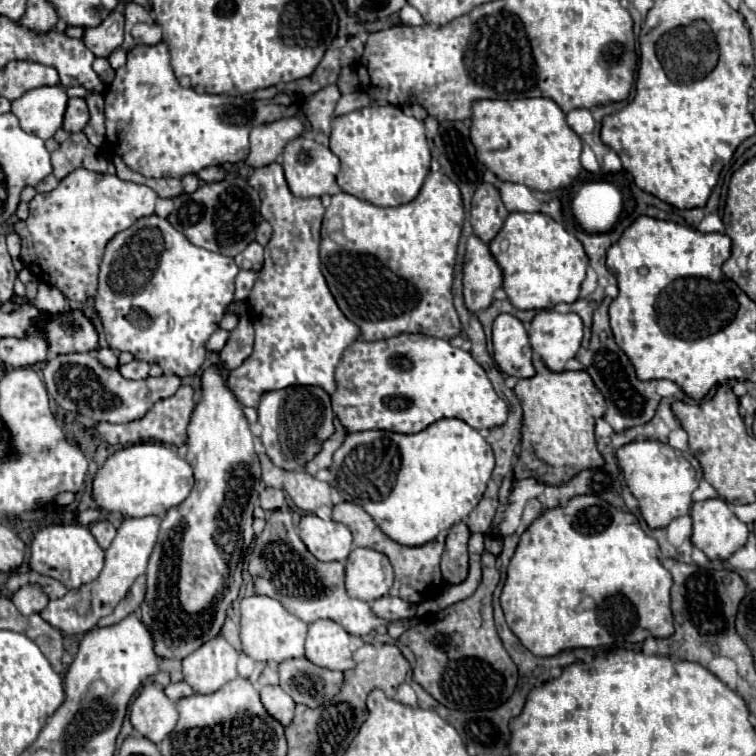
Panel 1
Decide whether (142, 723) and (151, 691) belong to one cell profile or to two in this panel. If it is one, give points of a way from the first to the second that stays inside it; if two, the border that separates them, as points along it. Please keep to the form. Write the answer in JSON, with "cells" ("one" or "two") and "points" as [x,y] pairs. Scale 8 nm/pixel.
{"cells":"one","points":[[136,709]]}

